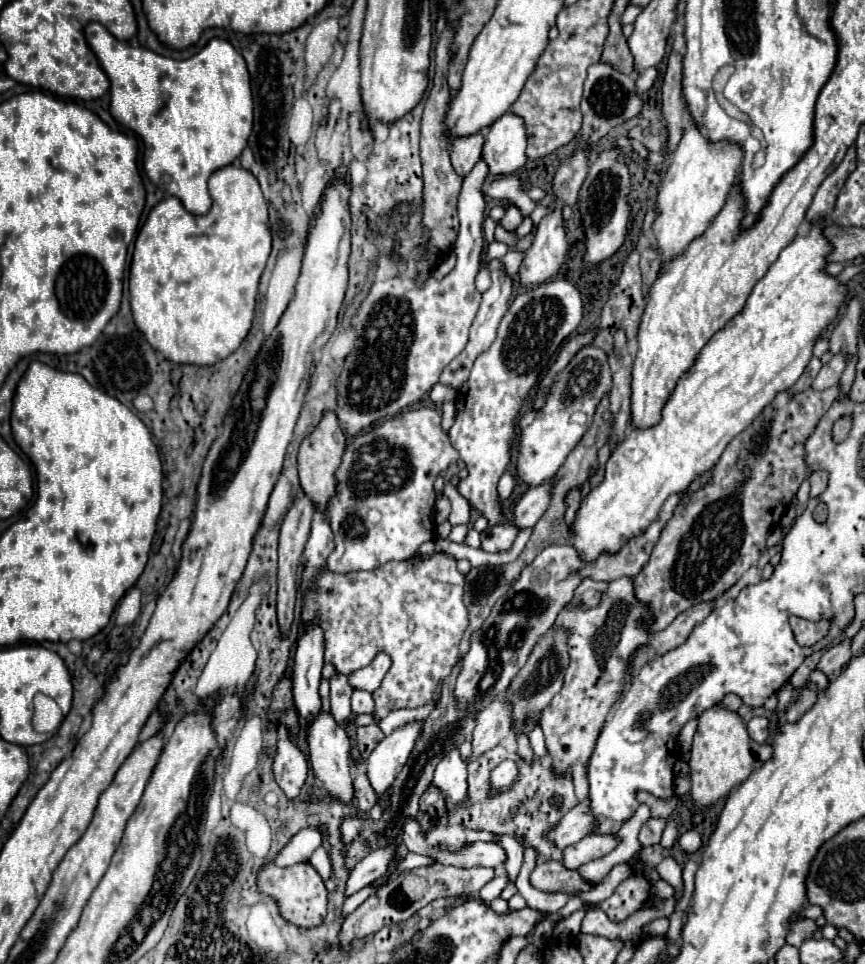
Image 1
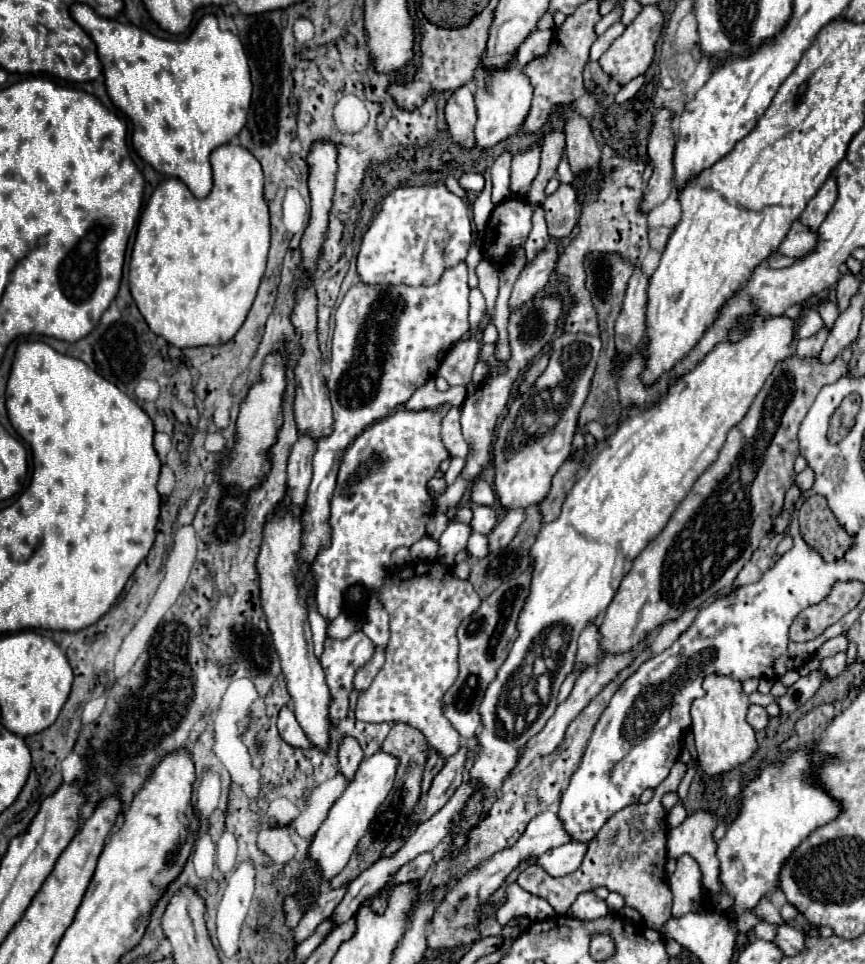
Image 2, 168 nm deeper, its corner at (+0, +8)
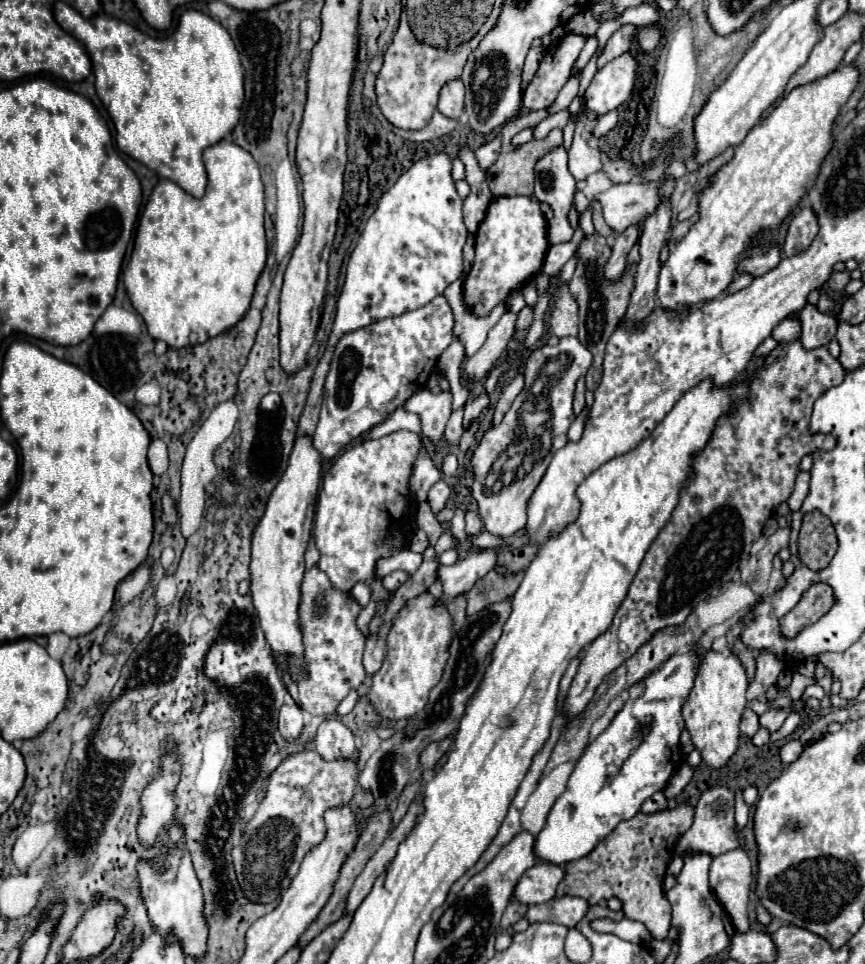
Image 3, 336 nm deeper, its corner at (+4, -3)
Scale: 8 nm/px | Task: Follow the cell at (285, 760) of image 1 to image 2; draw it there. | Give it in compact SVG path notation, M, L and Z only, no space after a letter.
M284 706L282 710L280 710L280 718L278 718L278 732L280 732L280 736L282 736L282 740L286 742L286 744L290 744L290 746L294 746L294 748L310 748L312 744L310 744L310 740L306 738L306 734L302 732L302 728L300 728L300 724L296 722L296 716L294 716L294 712L288 708L288 706Z

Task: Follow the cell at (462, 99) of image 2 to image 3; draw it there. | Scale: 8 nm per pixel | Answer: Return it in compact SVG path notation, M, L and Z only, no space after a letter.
M460 79L448 81L440 89L440 99L438 99L438 111L446 117L458 117L464 111L464 85Z

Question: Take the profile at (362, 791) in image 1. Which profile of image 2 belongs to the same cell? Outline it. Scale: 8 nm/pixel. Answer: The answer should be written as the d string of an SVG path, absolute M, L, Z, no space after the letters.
M344 738L338 750L338 760L340 760L340 772L346 776L346 780L352 780L352 776L358 772L362 758L364 754L360 744L354 738Z

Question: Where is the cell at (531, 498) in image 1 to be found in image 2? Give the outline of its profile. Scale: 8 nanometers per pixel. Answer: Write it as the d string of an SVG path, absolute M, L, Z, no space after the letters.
M514 508L504 514L502 522L498 522L498 526L488 536L490 550L498 550L498 548L504 548L510 544L510 540L516 536L520 524L524 522L524 512L526 512L524 508Z

